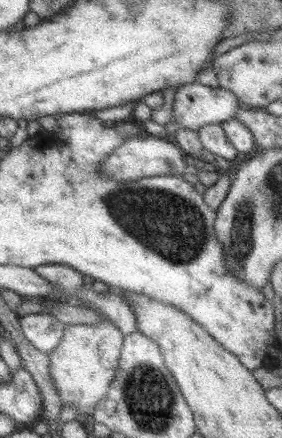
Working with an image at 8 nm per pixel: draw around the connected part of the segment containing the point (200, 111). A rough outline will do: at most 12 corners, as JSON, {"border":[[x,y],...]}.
{"border":[[196,80],[176,91],[171,133],[234,118],[238,97]]}

